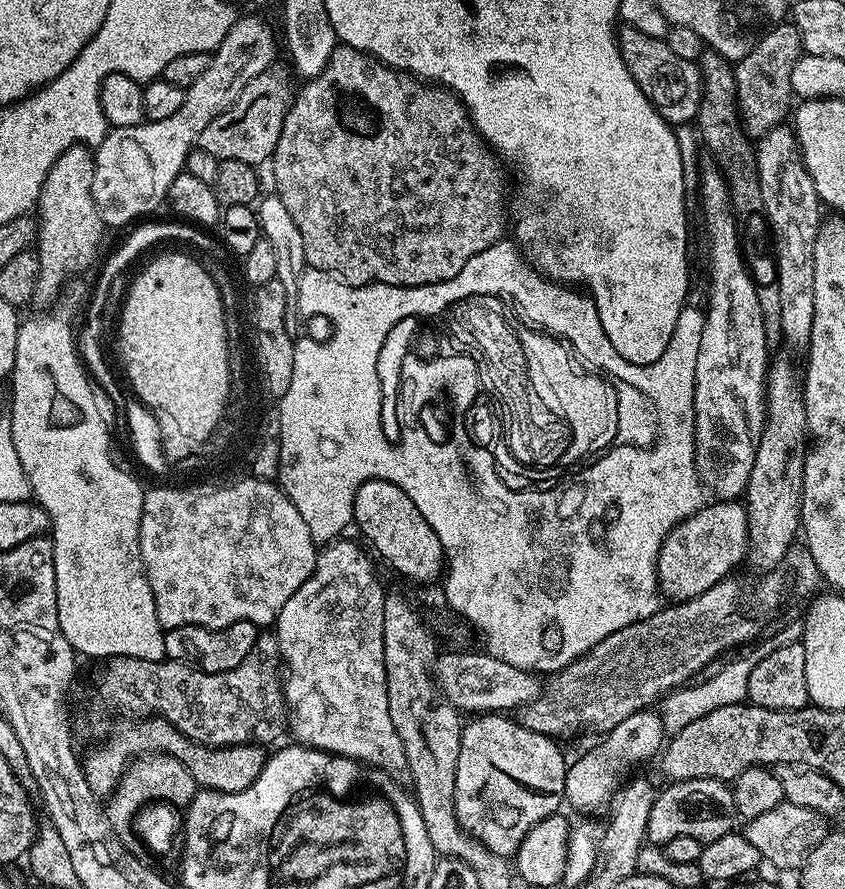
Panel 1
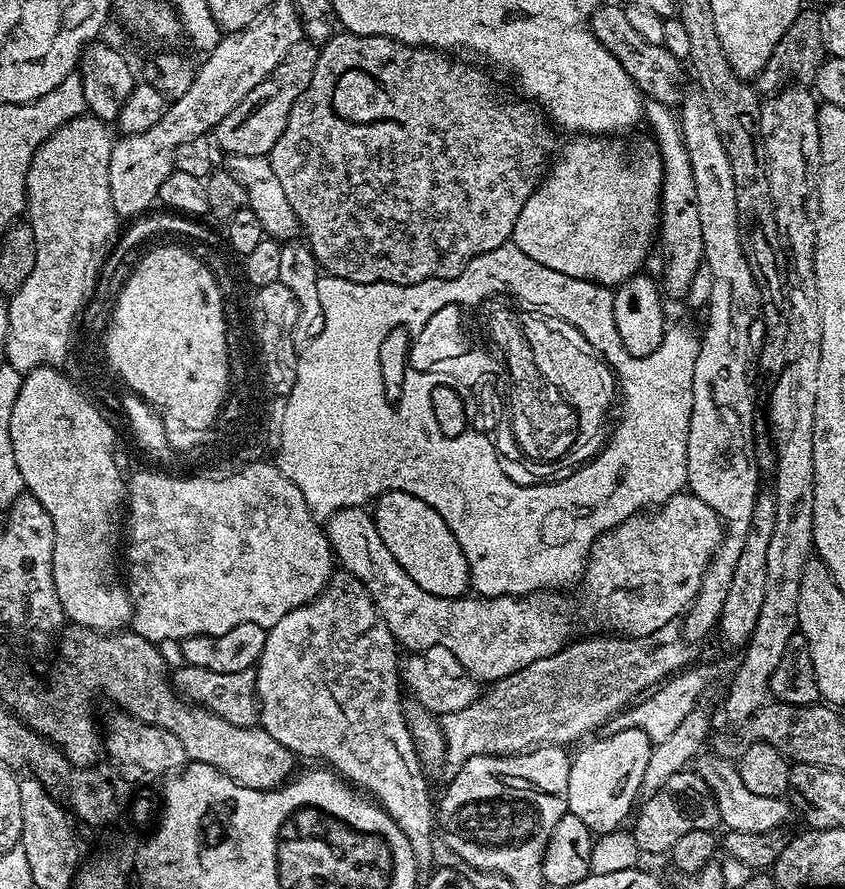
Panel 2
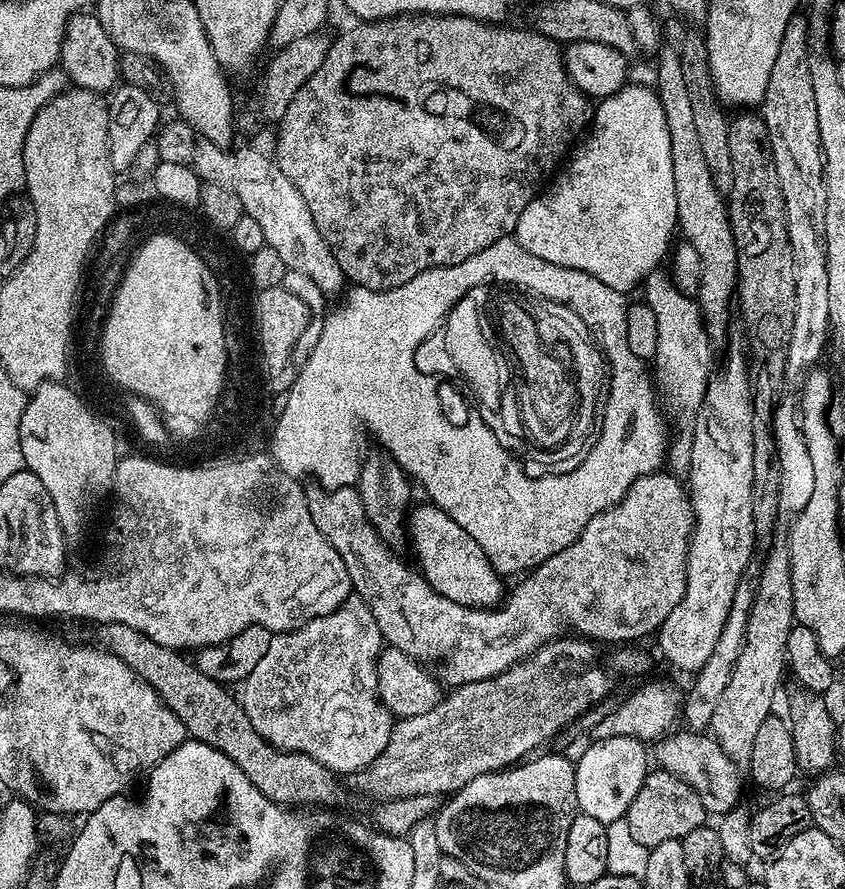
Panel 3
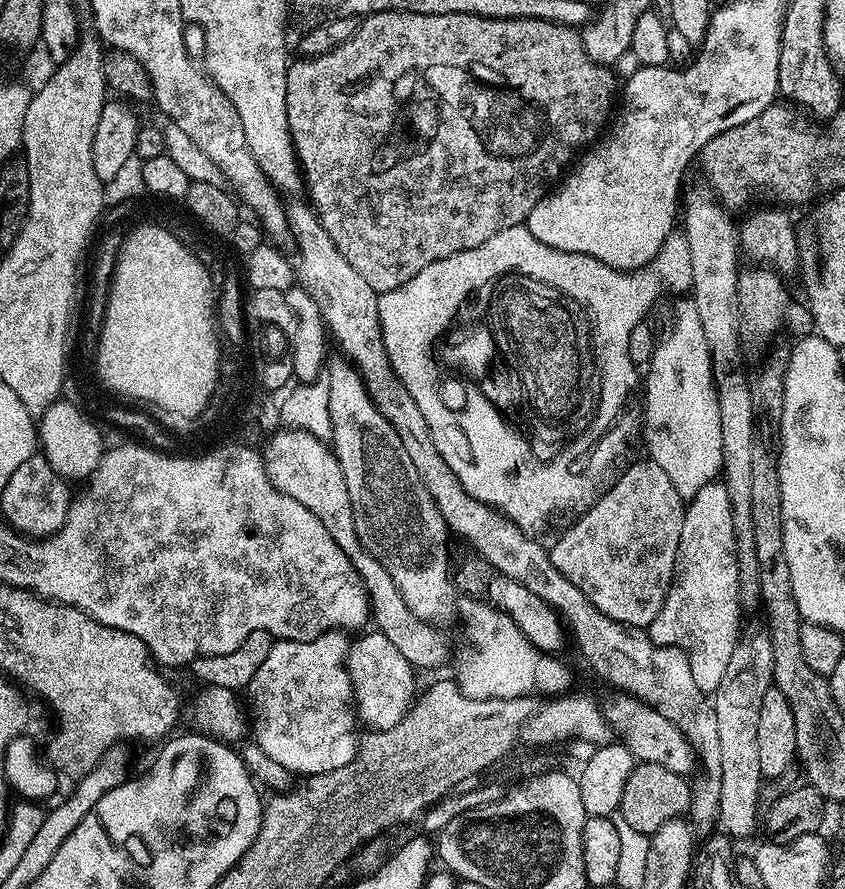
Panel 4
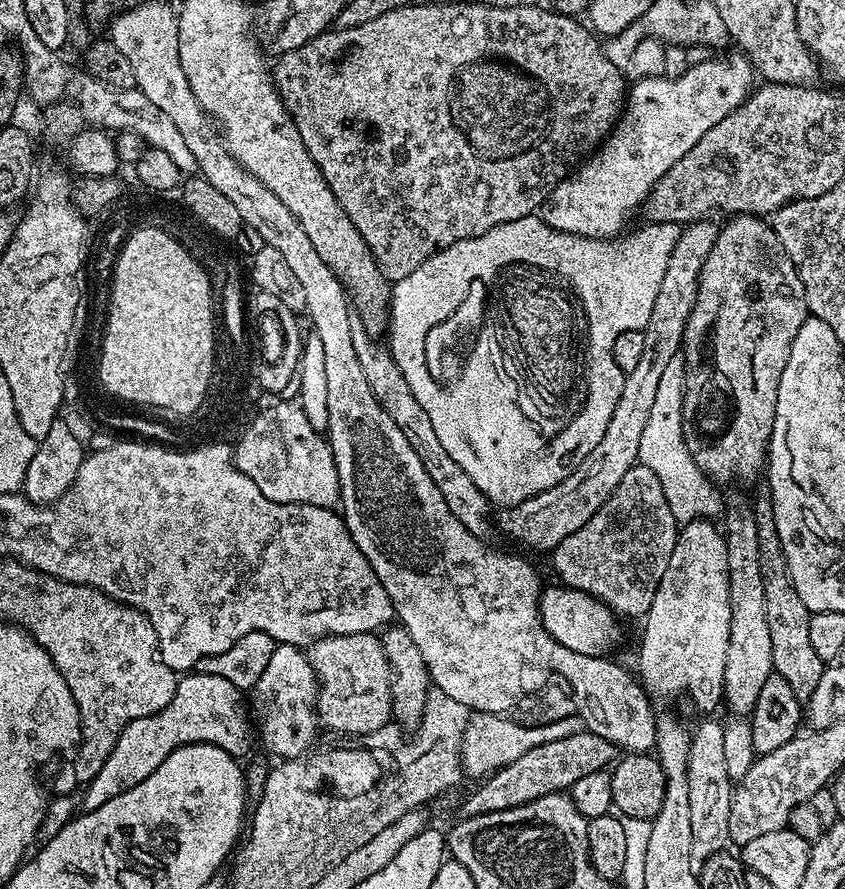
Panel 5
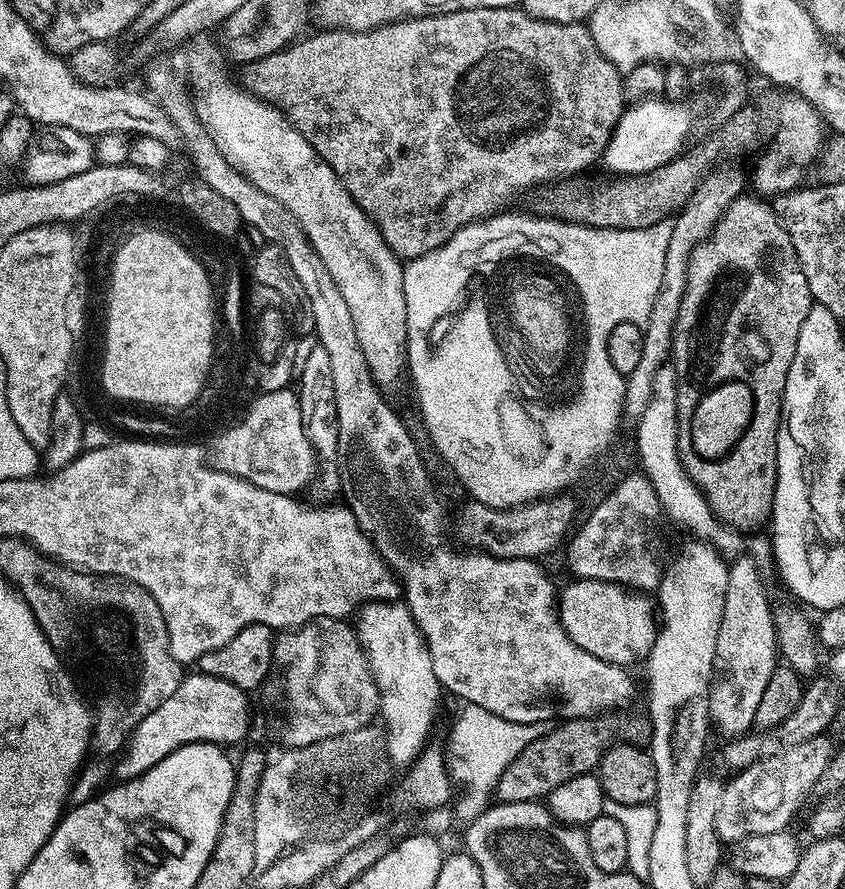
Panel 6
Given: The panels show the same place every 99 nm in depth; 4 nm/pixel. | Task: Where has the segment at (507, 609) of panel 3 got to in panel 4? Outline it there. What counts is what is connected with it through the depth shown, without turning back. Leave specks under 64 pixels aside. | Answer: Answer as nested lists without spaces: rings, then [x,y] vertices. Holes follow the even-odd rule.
[[[283,431],[274,433],[269,440],[267,437],[262,448],[264,469],[270,482],[274,482],[274,486],[282,494],[294,498],[294,502],[302,502],[302,506],[306,506],[306,510],[310,510],[310,514],[314,514],[318,518],[318,522],[322,522],[322,526],[326,526],[326,530],[330,530],[330,538],[334,538],[334,542],[338,542],[338,546],[342,546],[342,554],[346,554],[346,558],[350,558],[354,570],[360,576],[360,581],[364,583],[364,589],[368,591],[370,620],[375,631],[390,638],[390,642],[394,642],[394,647],[401,652],[402,658],[406,658],[406,662],[410,662],[413,668],[423,670],[423,668],[442,667],[448,660],[448,636],[443,632],[445,629],[429,624],[426,620],[419,620],[414,614],[414,610],[410,610],[410,606],[406,606],[406,602],[402,600],[398,586],[394,586],[394,578],[390,578],[390,574],[386,574],[382,562],[378,562],[378,558],[371,556],[362,546],[362,542],[358,538],[358,530],[354,530],[354,510],[350,507],[350,494],[346,491],[346,478],[342,478],[342,466],[338,462],[336,453],[325,441],[317,439],[308,432]],[[643,458],[618,476],[595,503],[583,509],[584,513],[573,522],[572,528],[557,538],[556,545],[551,545],[550,555],[558,571],[570,578],[570,582],[574,582],[574,586],[578,586],[578,590],[582,590],[582,594],[586,594],[606,618],[629,624],[632,628],[647,629],[658,616],[658,610],[662,610],[668,588],[672,585],[686,504],[665,471],[652,459]]]

